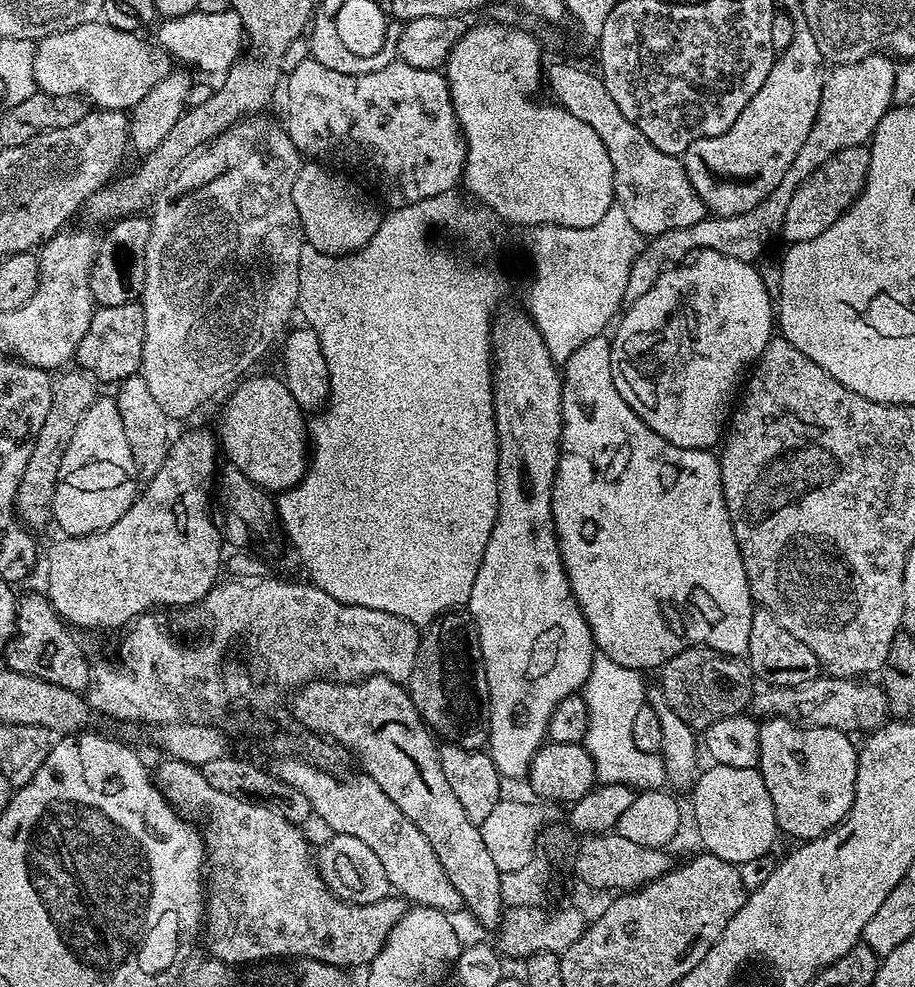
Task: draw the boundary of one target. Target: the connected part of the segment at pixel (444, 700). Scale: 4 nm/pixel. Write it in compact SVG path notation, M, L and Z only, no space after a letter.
M468 611L446 612L423 629L418 658L414 662L410 678L406 681L406 687L414 706L420 711L420 717L441 741L457 744L466 750L480 750L487 745L490 730L490 690L486 682L478 630Z

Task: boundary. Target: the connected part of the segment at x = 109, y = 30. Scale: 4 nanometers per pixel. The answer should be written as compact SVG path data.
M95 20L37 40L33 54L34 82L37 89L51 96L83 96L89 105L97 109L127 113L138 106L138 102L142 102L142 98L146 98L146 94L150 94L150 90L154 90L154 86L158 86L158 82L166 78L166 74L174 71L172 57L151 39L148 41L143 40L144 38L135 32L114 30L114 26Z

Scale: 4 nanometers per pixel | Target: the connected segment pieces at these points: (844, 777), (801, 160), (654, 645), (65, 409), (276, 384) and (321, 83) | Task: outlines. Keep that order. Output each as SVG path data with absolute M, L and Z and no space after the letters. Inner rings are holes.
M768 718L760 724L760 763L758 769L765 780L766 788L769 790L770 799L774 806L774 818L781 833L793 836L796 842L813 840L822 834L826 834L834 826L838 826L846 818L850 806L854 802L854 782L856 781L856 757L858 755L857 745L852 745L853 737L846 732L839 732L833 728L810 728L797 726L787 718Z
M887 54L867 56L858 62L835 65L824 77L822 98L818 102L814 126L810 126L810 134L806 134L802 150L794 154L790 170L782 174L782 182L778 182L778 186L770 190L767 198L758 202L754 210L746 210L737 216L712 216L694 222L694 226L666 230L660 236L651 237L638 254L638 258L634 258L634 266L630 266L625 301L642 298L642 294L646 294L650 286L654 286L654 282L665 268L687 261L690 254L702 252L706 248L730 254L730 258L749 262L760 260L771 249L768 247L771 246L772 239L780 236L782 222L786 218L786 206L790 206L794 190L798 190L798 186L802 186L802 182L831 156L859 144L867 145L871 141L878 122L882 122L888 109L893 107L892 95L896 85L897 67L897 61Z
M601 334L582 342L574 354L562 364L562 434L560 435L560 457L558 470L552 487L552 517L556 527L556 537L560 547L560 557L570 582L570 590L586 618L592 631L592 640L603 655L614 658L618 666L645 670L659 670L670 658L674 658L687 648L701 646L722 652L725 656L744 658L748 654L750 642L750 618L754 611L752 591L746 578L746 566L738 542L734 538L734 526L726 510L726 498L722 494L722 474L720 461L707 448L679 448L666 438L654 434L642 418L618 394L612 377L612 342Z
M79 366L69 367L53 379L50 410L46 414L46 422L42 422L42 430L38 430L38 438L34 438L34 450L30 450L30 462L26 462L16 495L16 515L29 529L37 530L53 523L52 507L58 470L62 470L62 458L70 446L70 438L74 438L74 430L78 430L78 422L82 422L82 414L86 414L88 407L98 399L96 388L96 379Z
M249 375L241 379L227 393L228 401L224 404L224 413L220 416L220 432L218 431L218 444L228 457L227 463L234 465L252 484L267 490L272 494L279 494L298 484L310 463L310 437L305 413L294 402L294 398L287 389L286 384L279 375L256 376Z
M305 58L293 66L289 76L287 73L286 88L287 84L286 131L301 157L359 178L388 203L389 209L434 198L434 194L453 191L461 183L466 144L443 71L419 69L397 58L390 66L382 66L382 70L355 76L338 74L338 70L329 70L317 60Z

